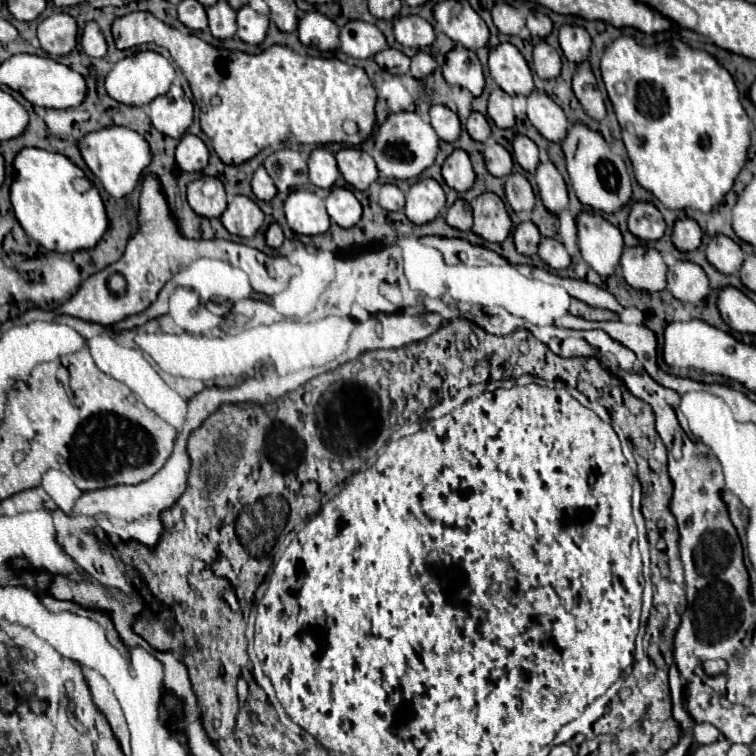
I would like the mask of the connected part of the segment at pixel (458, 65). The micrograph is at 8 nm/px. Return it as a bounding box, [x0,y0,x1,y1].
[443,48,485,96]

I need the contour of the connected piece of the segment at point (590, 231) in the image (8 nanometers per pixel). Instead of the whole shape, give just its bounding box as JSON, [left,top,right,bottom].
[577,212,623,278]

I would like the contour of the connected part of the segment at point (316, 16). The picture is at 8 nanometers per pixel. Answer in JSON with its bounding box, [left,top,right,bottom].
[297,12,339,52]

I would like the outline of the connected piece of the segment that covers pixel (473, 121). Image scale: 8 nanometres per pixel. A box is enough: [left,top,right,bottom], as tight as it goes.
[467,112,491,144]

